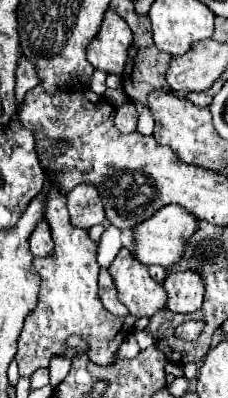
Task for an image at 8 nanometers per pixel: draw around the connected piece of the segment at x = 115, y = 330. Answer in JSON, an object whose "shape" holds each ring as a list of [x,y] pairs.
{"shape":[[[50,182],[44,186],[46,192],[46,222],[50,226],[50,234],[54,240],[54,250],[50,256],[34,258],[32,266],[40,274],[40,296],[36,310],[26,318],[24,330],[18,340],[18,372],[20,376],[30,376],[38,368],[46,368],[50,362],[50,356],[54,352],[62,352],[62,340],[76,334],[82,336],[90,348],[88,358],[94,364],[110,366],[114,362],[114,356],[120,348],[120,344],[132,334],[134,320],[132,316],[122,318],[106,312],[102,308],[102,302],[98,300],[98,262],[96,262],[96,242],[88,236],[88,230],[76,228],[70,224],[68,208],[66,208],[66,196],[58,192],[60,188]]]}

